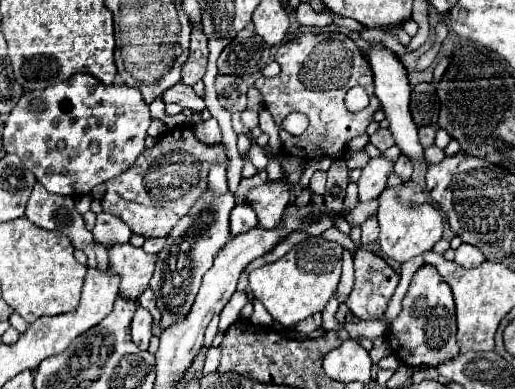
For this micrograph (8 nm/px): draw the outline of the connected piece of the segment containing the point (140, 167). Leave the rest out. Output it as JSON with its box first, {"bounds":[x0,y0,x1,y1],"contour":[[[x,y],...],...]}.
{"bounds":[101,124,227,238],"contour":[[[183,124],[175,126],[161,136],[153,148],[143,150],[143,154],[125,174],[105,182],[107,192],[101,200],[103,210],[119,216],[135,234],[141,234],[143,238],[165,236],[207,188],[207,174],[213,164],[227,166],[223,146],[201,144],[193,136],[193,128]]]}

